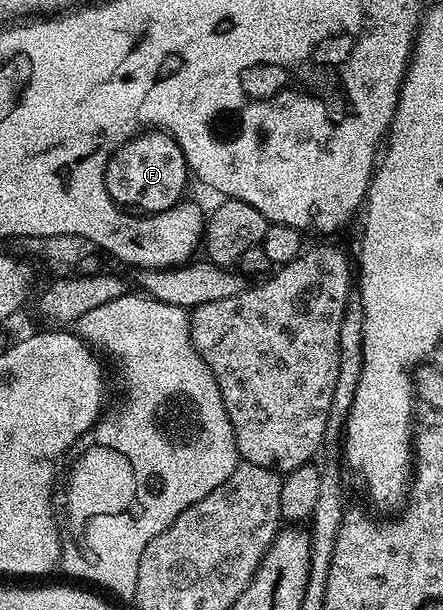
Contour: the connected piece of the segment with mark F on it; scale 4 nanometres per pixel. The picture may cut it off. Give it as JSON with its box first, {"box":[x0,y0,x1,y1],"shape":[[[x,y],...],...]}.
{"box":[105,130,190,214],"shape":[[[146,130],[128,140],[109,159],[105,171],[105,189],[117,205],[141,214],[150,214],[175,207],[186,195],[185,179],[190,179],[190,176],[177,139],[164,130]]]}

